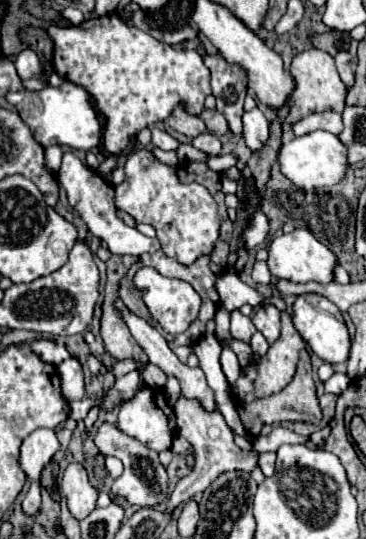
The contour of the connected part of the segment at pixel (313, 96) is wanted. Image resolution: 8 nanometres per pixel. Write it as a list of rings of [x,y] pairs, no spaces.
[[[312,47],[312,49],[306,49],[298,55],[294,55],[292,65],[290,65],[290,73],[296,81],[296,89],[292,93],[294,105],[292,105],[292,109],[286,117],[286,123],[296,123],[302,117],[312,115],[314,111],[336,111],[336,113],[344,111],[348,89],[344,87],[344,83],[338,75],[334,57],[330,57],[326,51],[320,51],[320,49]]]

